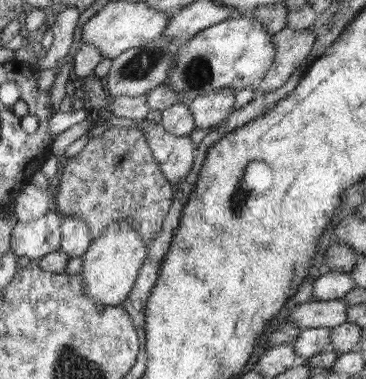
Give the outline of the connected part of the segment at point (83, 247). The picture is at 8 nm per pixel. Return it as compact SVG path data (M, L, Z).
M63 216L60 250L70 258L82 257L92 243L89 227L80 216Z

